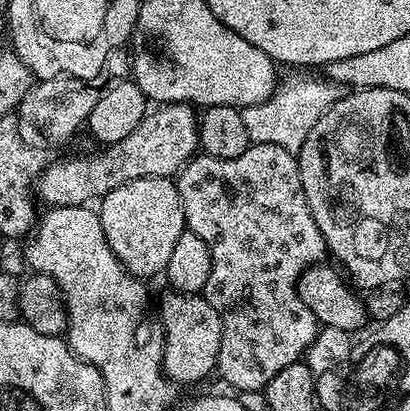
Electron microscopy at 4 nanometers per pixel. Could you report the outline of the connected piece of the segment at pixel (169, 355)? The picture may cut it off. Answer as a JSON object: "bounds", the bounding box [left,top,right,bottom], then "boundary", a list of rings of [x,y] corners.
{"bounds":[161,293,223,385],"boundary":[[[167,293],[161,303],[163,320],[163,372],[176,385],[199,383],[219,365],[223,326],[221,317],[202,294]]]}

